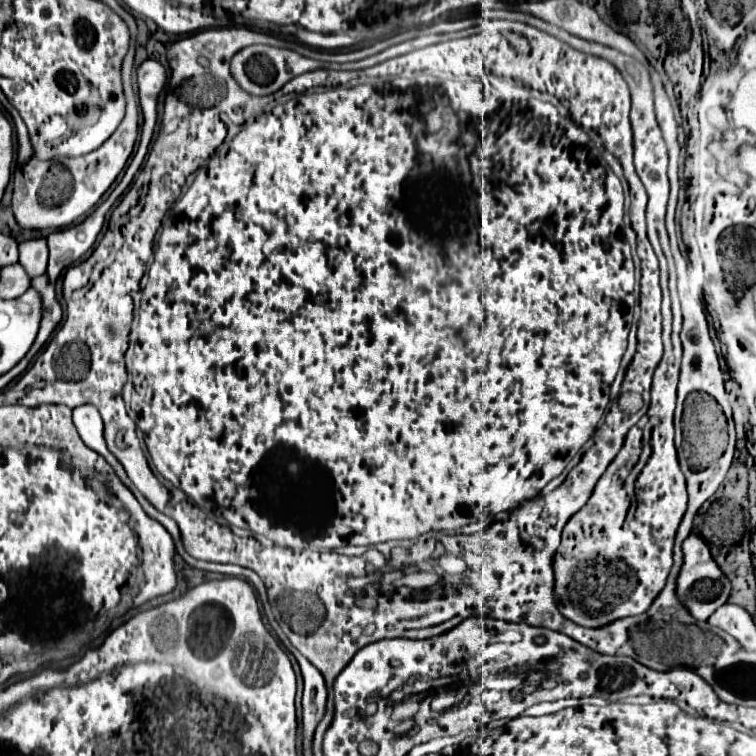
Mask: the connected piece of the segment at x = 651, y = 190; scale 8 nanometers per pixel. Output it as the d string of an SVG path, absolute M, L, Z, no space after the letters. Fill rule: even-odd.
M494 10L492 12L492 18L506 18L506 20L518 20L518 22L524 22L524 24L530 24L530 26L536 26L540 30L546 30L550 32L552 36L568 42L570 46L574 46L576 50L580 52L586 52L586 54L592 54L592 56L600 56L600 58L608 58L620 72L622 76L626 78L628 86L630 86L630 92L632 92L632 114L630 114L630 120L632 120L632 130L634 130L634 164L636 164L636 172L642 180L642 184L646 186L646 192L648 192L648 208L646 208L646 220L664 220L666 216L666 204L668 204L668 176L666 176L666 168L668 168L668 150L666 150L666 144L664 144L664 138L662 138L662 132L660 132L660 126L656 122L656 116L654 116L654 86L650 82L650 74L648 74L648 68L638 62L636 58L632 56L626 56L614 48L608 48L604 44L596 44L596 42L590 42L590 40L582 40L582 38L576 38L572 34L568 34L566 30L560 30L558 26L552 26L550 22L544 22L542 18L536 18L528 12L510 12L510 10Z

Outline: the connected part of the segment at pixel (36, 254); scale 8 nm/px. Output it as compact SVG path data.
M34 238L34 240L20 242L20 264L26 268L30 278L44 274L46 262L48 262L46 238Z

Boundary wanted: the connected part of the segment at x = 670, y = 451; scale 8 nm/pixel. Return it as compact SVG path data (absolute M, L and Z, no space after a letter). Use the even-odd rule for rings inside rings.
M660 420L660 424L652 430L654 452L635 482L640 504L632 523L624 528L624 520L630 508L630 498L624 492L624 482L636 464L634 460L640 458L642 430L644 426L640 426L638 422L628 432L624 448L596 484L588 504L578 510L564 526L562 544L558 546L552 560L554 596L558 610L568 620L584 628L600 628L618 618L626 618L628 598L632 598L630 606L646 606L644 610L648 610L652 598L656 598L656 594L660 594L660 590L666 586L674 562L674 538L686 512L688 494L686 478L676 458L674 426L668 428L666 420ZM620 584L622 592L626 592L628 598L620 598Z

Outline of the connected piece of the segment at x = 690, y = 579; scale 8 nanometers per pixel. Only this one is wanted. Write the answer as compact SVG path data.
M690 534L684 540L682 550L684 550L684 566L678 576L678 596L696 620L708 620L722 604L728 602L732 582L712 558L710 546L706 544L706 540L702 540L698 534Z

